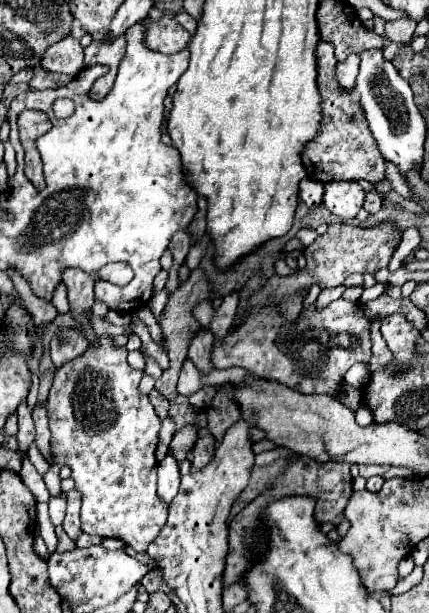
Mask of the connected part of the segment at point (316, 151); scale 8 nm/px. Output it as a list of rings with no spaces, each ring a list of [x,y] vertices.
[[[320,41],[316,45],[316,61],[318,61],[318,91],[322,95],[322,121],[316,139],[306,143],[302,151],[302,163],[308,171],[308,177],[316,181],[352,181],[364,179],[370,183],[378,183],[384,179],[384,161],[378,151],[374,151],[374,139],[368,129],[364,111],[360,107],[360,97],[356,91],[350,95],[340,89],[334,79],[334,47],[332,43]]]

